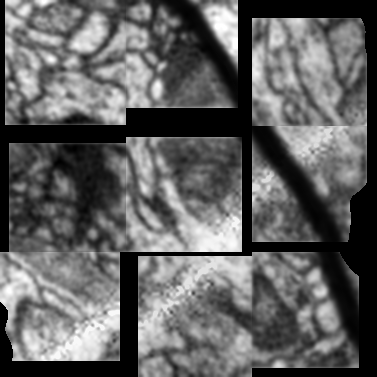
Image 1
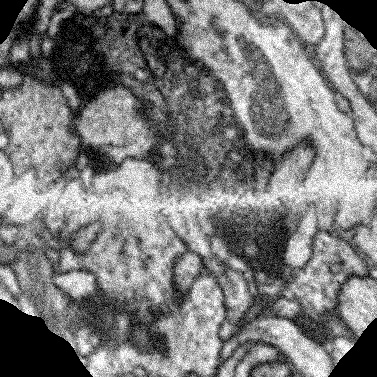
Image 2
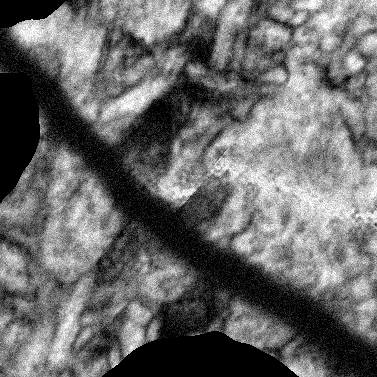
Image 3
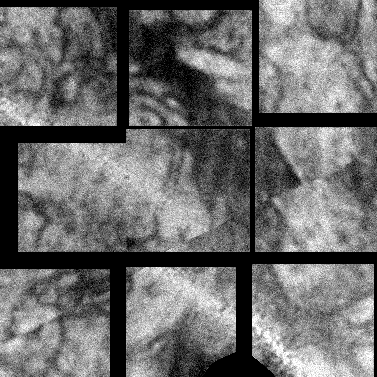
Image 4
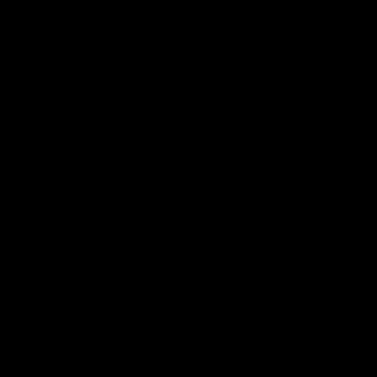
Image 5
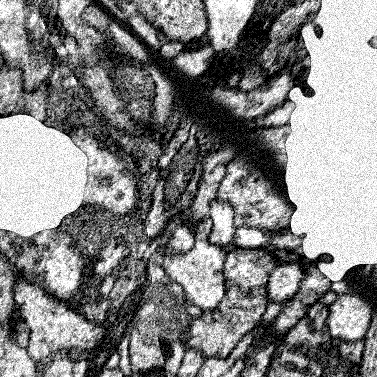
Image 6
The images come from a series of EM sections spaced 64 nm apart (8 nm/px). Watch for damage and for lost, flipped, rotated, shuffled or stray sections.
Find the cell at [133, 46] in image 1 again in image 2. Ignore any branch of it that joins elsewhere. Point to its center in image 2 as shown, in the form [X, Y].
[263, 328]

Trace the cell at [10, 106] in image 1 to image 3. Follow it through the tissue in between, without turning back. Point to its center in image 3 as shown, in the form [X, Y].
[353, 87]

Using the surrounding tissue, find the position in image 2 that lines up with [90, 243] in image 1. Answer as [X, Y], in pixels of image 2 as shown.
[102, 286]

